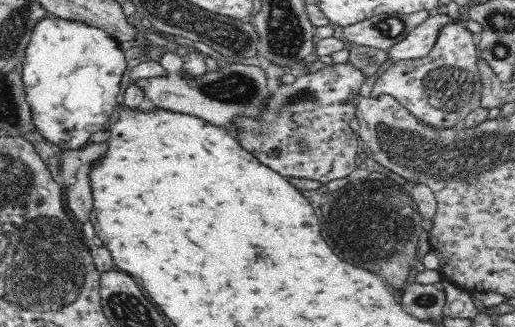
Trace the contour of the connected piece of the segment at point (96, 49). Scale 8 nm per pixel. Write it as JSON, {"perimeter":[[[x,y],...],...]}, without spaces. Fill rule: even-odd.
{"perimeter":[[[59,18],[43,20],[26,48],[26,61],[23,64],[22,81],[26,102],[30,107],[33,124],[39,135],[61,150],[77,150],[91,142],[91,136],[105,126],[109,116],[119,108],[119,90],[126,62],[123,45],[107,34]]]}

